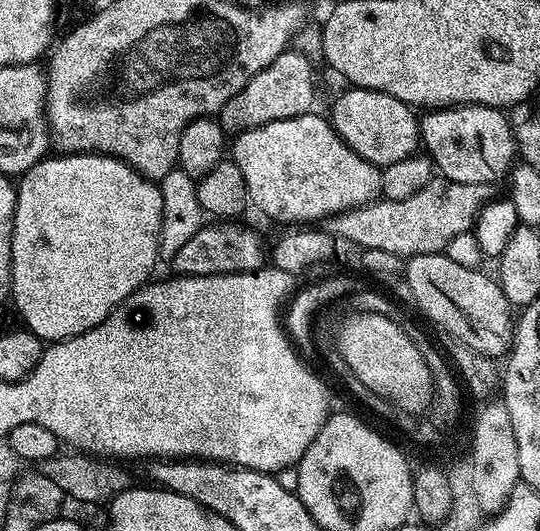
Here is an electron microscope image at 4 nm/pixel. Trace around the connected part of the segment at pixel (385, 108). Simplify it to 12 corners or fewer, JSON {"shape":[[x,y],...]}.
{"shape":[[353,86],[334,104],[342,141],[381,170],[419,151],[415,109]]}

